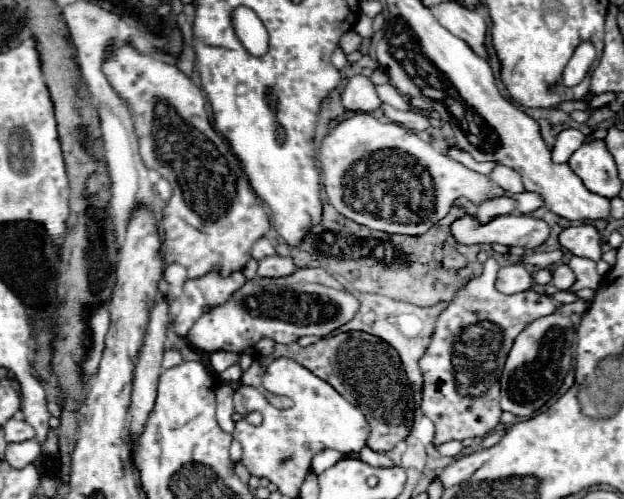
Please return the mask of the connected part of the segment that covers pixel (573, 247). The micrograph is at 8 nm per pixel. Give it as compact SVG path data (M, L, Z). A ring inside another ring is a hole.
M589 225L565 229L561 233L561 247L565 251L569 251L571 255L577 255L577 257L587 257L587 259L593 259L593 261L601 259L599 233Z

